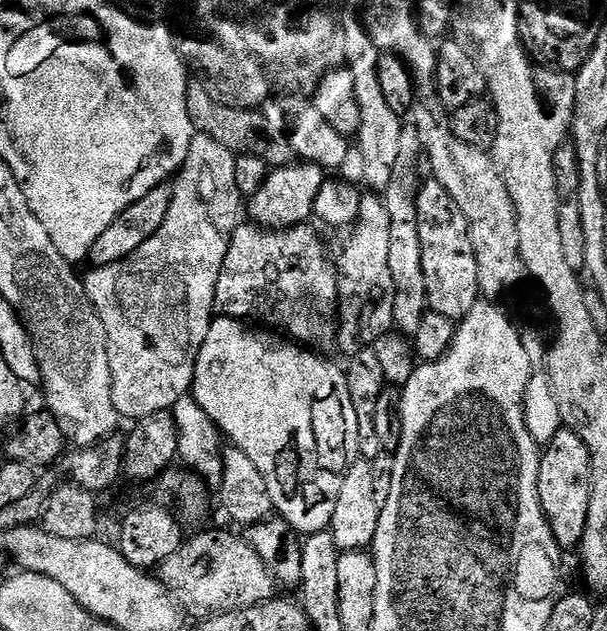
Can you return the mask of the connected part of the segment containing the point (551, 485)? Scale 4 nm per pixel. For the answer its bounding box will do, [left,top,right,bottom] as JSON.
[539,428,591,550]

